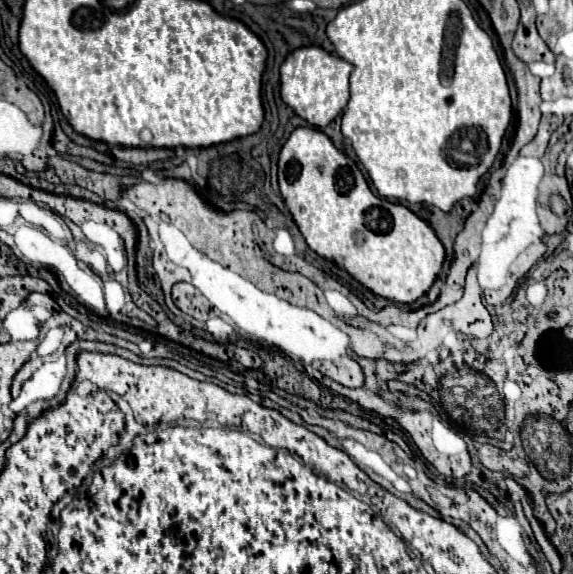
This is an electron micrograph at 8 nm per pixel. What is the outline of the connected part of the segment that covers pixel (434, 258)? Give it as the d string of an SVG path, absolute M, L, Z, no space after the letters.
M313 126L295 128L279 152L277 168L285 206L313 252L343 266L363 286L393 302L411 304L431 288L445 258L445 248L433 228L407 206L373 194L359 166L343 150L337 150L323 130Z

